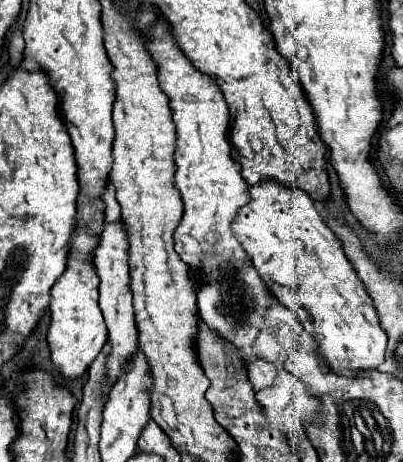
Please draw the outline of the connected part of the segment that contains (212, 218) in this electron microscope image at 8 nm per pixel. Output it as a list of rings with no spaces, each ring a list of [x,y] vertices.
[[[160,18],[148,32],[148,52],[158,64],[158,80],[160,88],[166,92],[170,98],[170,108],[174,114],[174,124],[176,124],[176,154],[174,154],[174,186],[180,190],[182,200],[184,200],[184,216],[174,232],[174,242],[176,242],[176,252],[180,254],[180,260],[188,264],[190,268],[196,268],[198,278],[202,288],[198,290],[198,314],[210,326],[212,332],[218,334],[222,340],[230,340],[244,362],[244,368],[252,358],[264,358],[266,362],[276,364],[278,360],[284,358],[286,350],[282,350],[282,344],[270,334],[264,322],[264,314],[272,304],[270,290],[262,282],[260,274],[254,270],[250,258],[246,256],[244,248],[232,234],[232,222],[238,216],[240,208],[250,202],[250,186],[246,180],[240,176],[240,164],[236,164],[230,156],[230,140],[228,140],[228,128],[230,128],[230,114],[226,108],[226,102],[216,86],[214,80],[210,80],[206,74],[200,74],[190,60],[184,58],[182,50],[178,48],[170,24]]]

